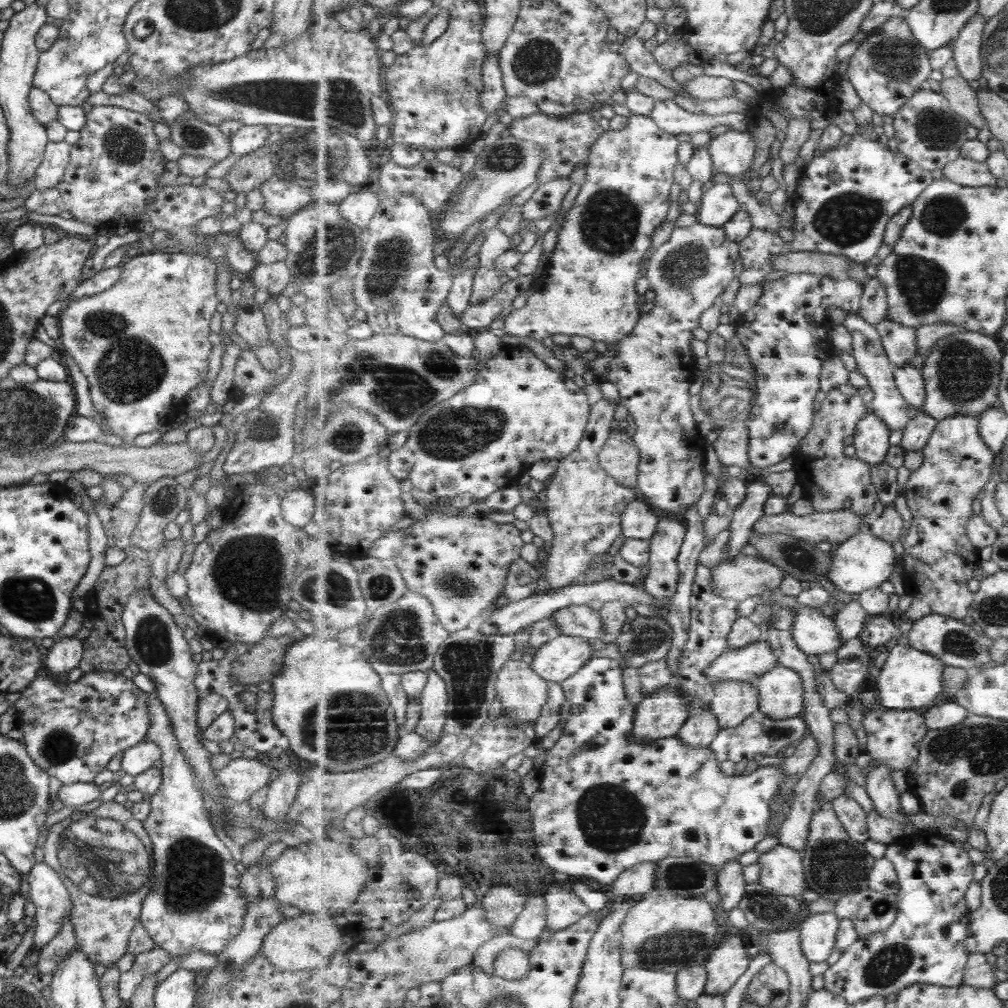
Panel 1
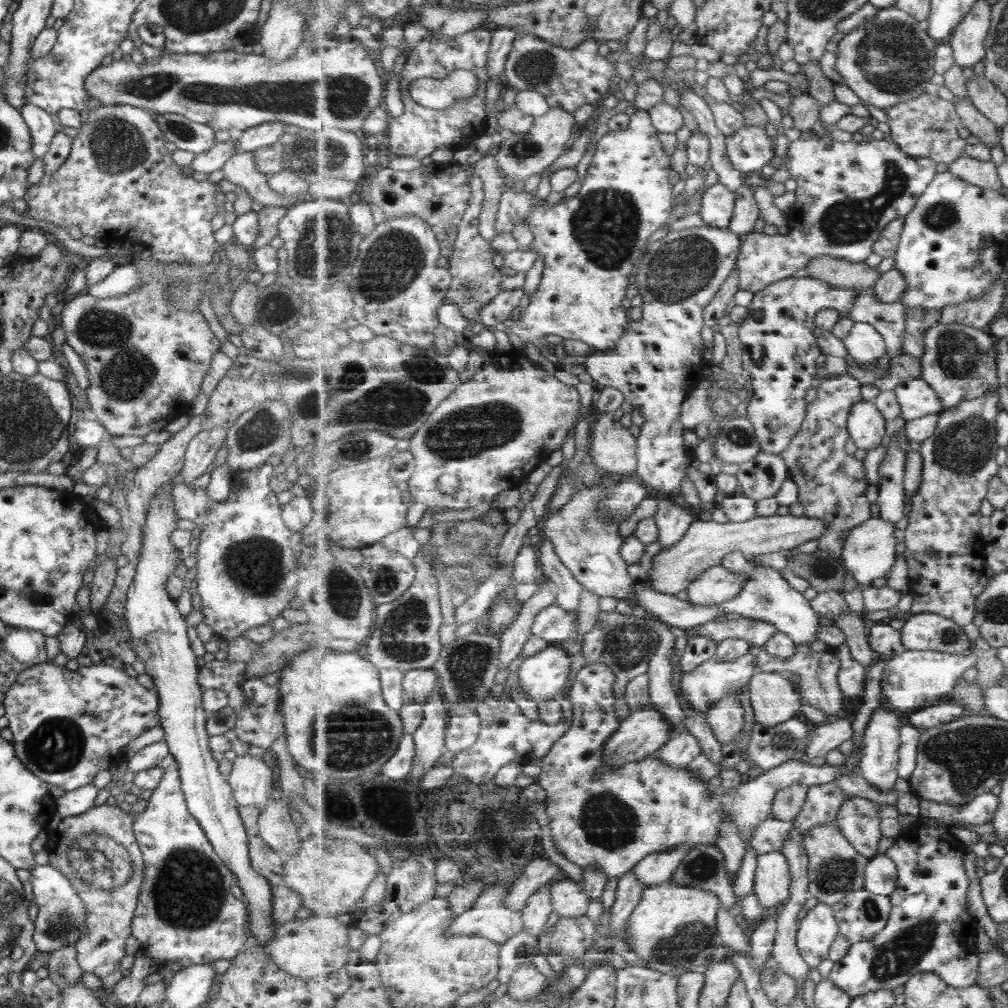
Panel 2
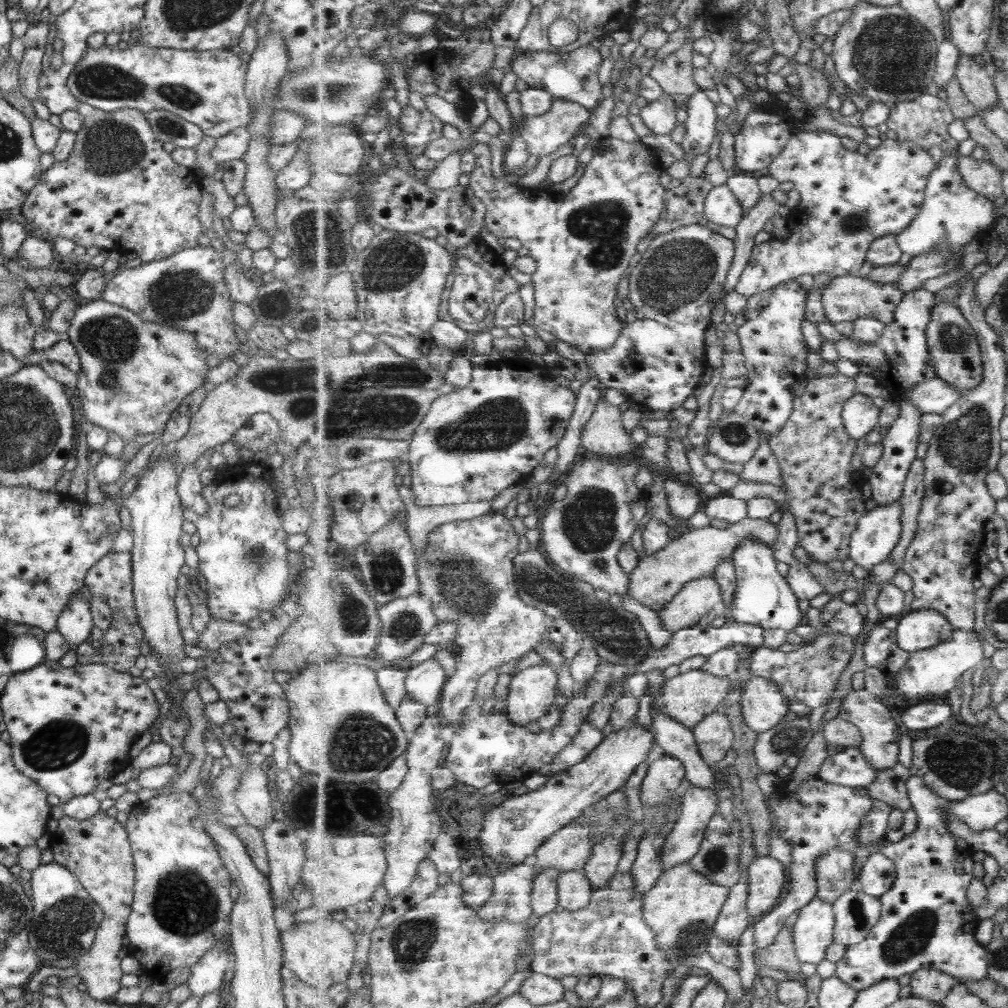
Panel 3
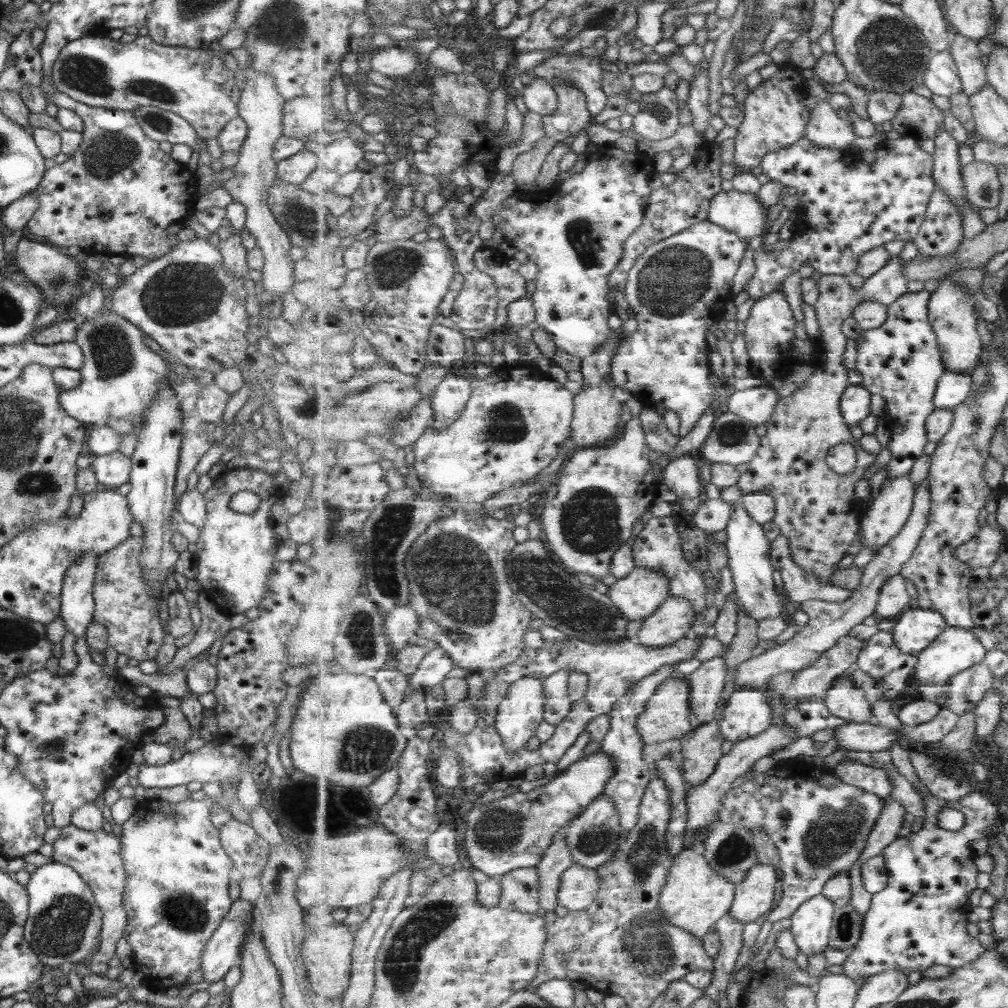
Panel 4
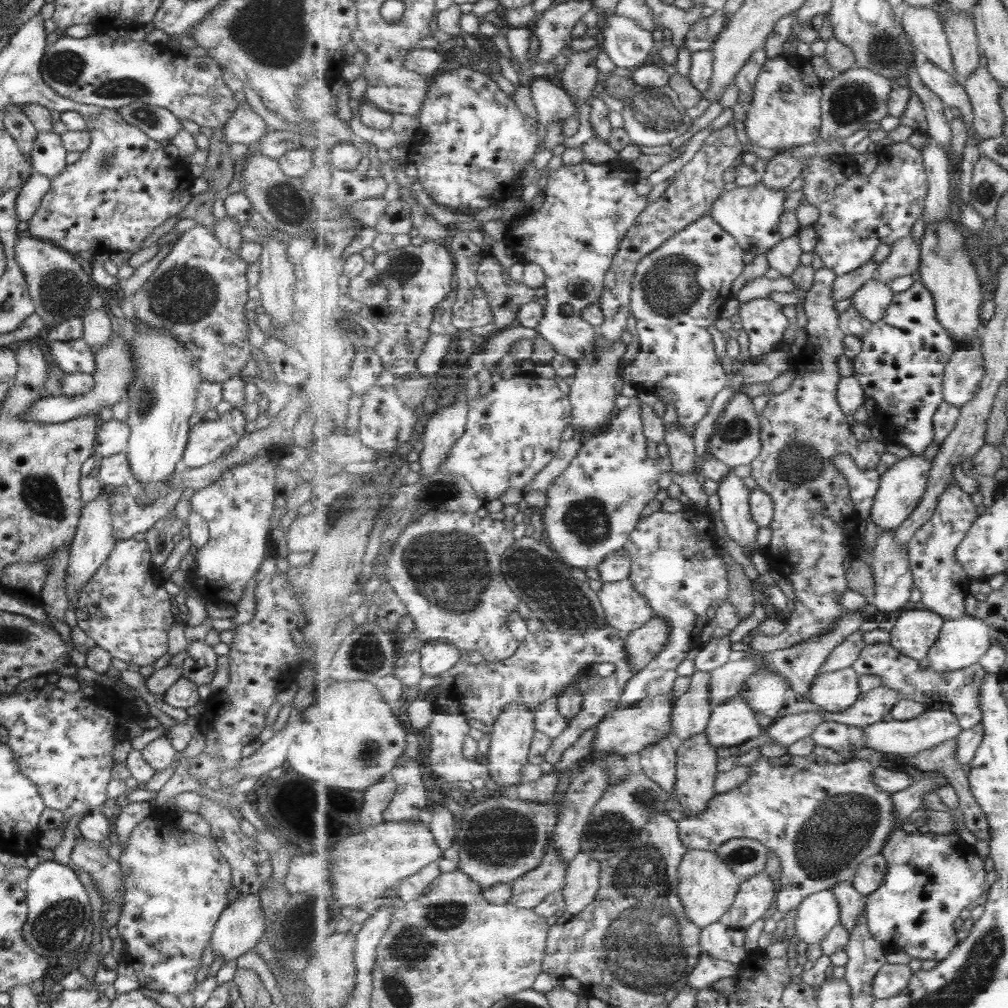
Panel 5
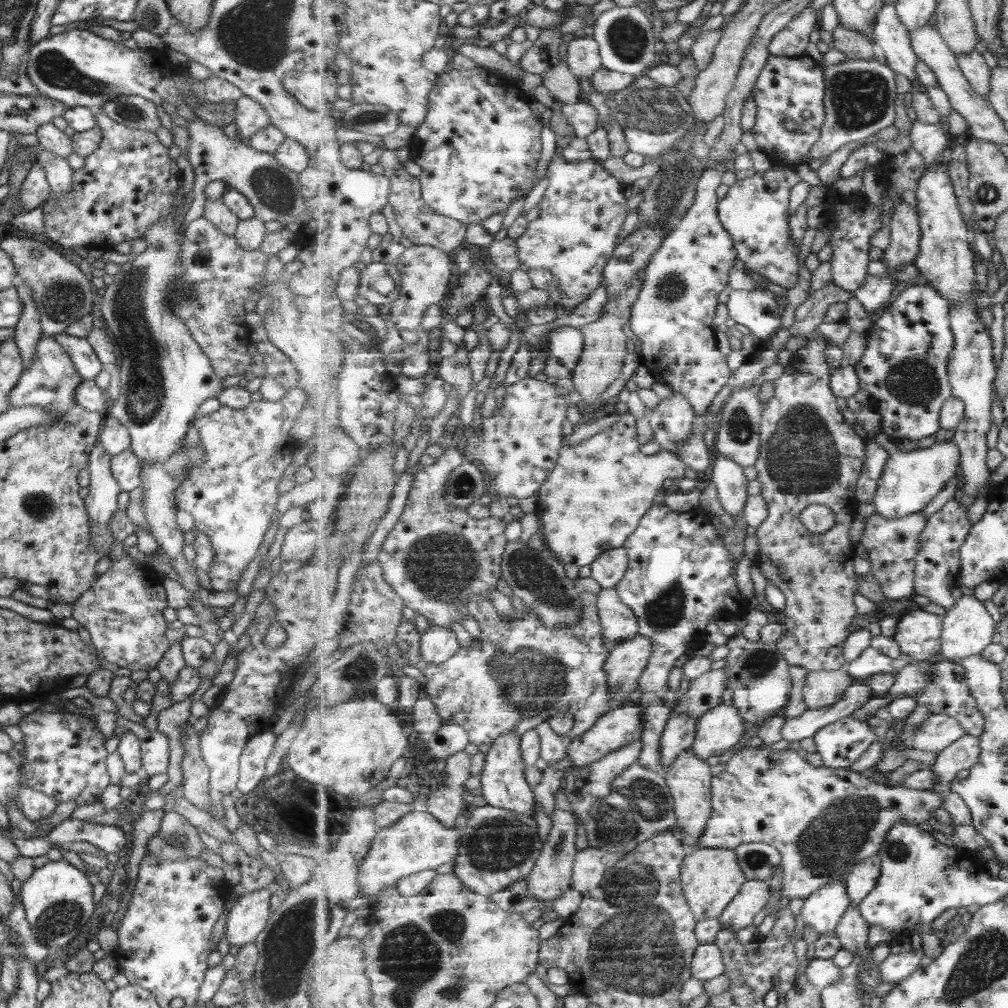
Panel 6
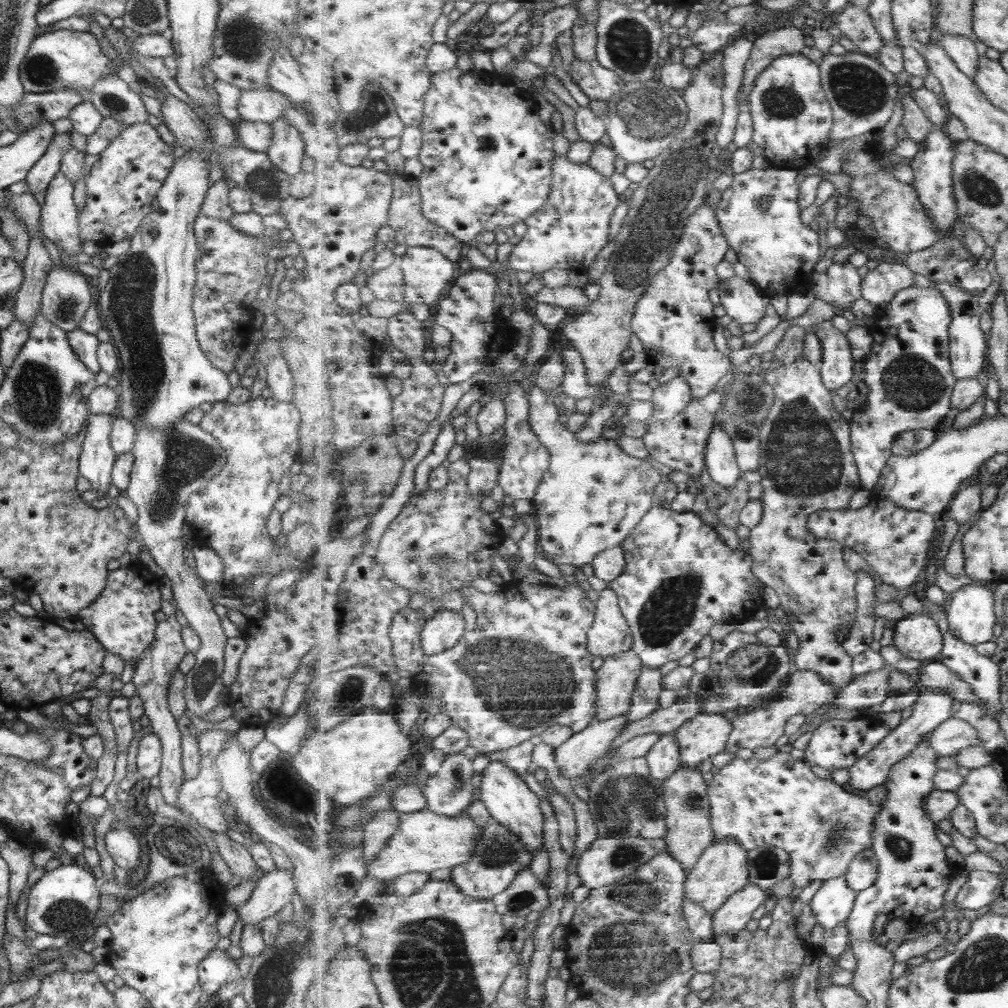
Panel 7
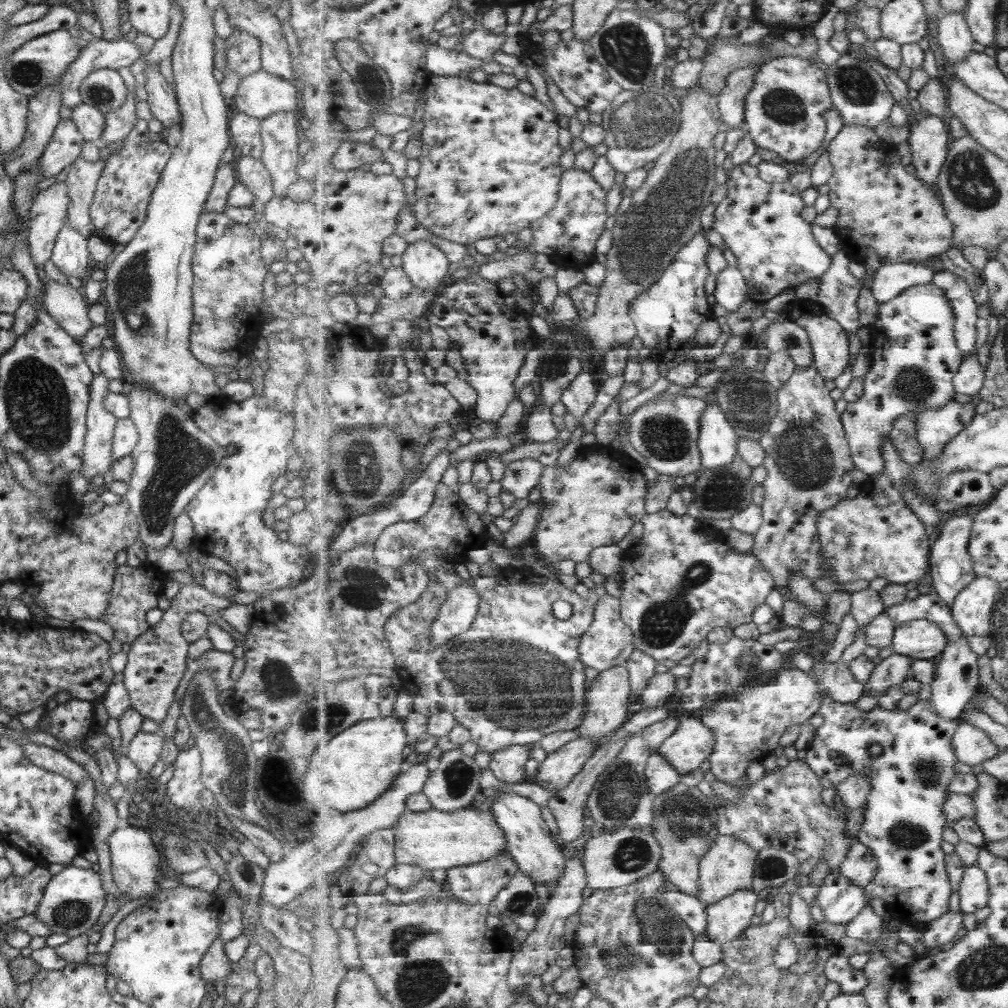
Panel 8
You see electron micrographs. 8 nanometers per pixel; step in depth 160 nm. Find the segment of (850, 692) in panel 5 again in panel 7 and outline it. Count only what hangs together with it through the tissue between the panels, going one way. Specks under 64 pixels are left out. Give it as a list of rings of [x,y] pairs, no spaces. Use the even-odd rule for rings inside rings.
[[[793,668],[793,674],[781,690],[777,698],[771,699],[764,705],[755,707],[746,713],[739,714],[738,717],[731,719],[734,725],[734,732],[731,733],[730,740],[727,743],[726,751],[733,758],[737,752],[744,748],[746,750],[755,750],[759,746],[775,746],[777,740],[786,734],[786,724],[796,714],[809,715],[815,710],[819,710],[823,704],[832,704],[837,700],[838,691],[829,681],[825,681],[821,675],[812,671],[804,671]]]

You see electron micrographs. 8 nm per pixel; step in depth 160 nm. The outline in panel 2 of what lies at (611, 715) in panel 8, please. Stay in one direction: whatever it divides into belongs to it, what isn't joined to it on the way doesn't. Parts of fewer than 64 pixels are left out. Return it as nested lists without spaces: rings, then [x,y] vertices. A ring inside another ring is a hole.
[[[723,564],[713,566],[688,586],[688,600],[693,604],[703,604],[705,608],[721,604],[735,598],[743,590],[747,577],[747,573],[732,572]]]

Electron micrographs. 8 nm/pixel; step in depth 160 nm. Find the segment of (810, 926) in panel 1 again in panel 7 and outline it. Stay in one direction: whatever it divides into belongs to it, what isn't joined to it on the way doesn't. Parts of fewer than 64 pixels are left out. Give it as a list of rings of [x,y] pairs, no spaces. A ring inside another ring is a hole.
[[[831,878],[822,883],[809,902],[816,923],[828,934],[847,921],[854,910],[858,892],[849,888],[846,878]]]

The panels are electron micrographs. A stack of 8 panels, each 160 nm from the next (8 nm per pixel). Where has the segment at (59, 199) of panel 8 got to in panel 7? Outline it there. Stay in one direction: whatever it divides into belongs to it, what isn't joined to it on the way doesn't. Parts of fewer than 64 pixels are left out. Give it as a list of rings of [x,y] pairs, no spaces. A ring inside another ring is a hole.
[[[31,237],[28,251],[22,262],[24,279],[15,295],[15,306],[12,308],[14,318],[31,326],[35,313],[40,308],[40,296],[47,273],[52,269],[53,262],[39,237]]]

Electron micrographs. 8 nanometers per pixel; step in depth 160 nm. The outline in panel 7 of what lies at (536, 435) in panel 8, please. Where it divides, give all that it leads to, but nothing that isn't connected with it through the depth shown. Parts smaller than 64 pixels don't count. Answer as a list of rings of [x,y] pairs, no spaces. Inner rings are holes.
[[[536,381],[534,383],[531,382],[529,390],[531,400],[531,427],[534,428],[535,434],[539,435],[539,439],[542,440],[543,445],[547,446],[547,449],[550,450],[551,454],[550,470],[546,473],[546,476],[543,477],[543,480],[538,488],[538,493],[531,500],[536,511],[535,523],[537,526],[538,550],[540,550],[540,552],[555,565],[571,564],[574,567],[581,567],[585,566],[585,564],[591,564],[599,553],[611,548],[619,547],[628,537],[630,537],[630,534],[635,531],[635,528],[638,526],[639,522],[642,521],[642,518],[649,512],[649,509],[652,506],[655,506],[654,492],[658,484],[661,483],[661,478],[663,478],[663,476],[661,476],[661,474],[659,474],[659,472],[657,472],[657,470],[655,470],[649,462],[645,462],[645,460],[641,460],[641,458],[633,458],[633,456],[629,456],[627,452],[623,452],[623,448],[615,442],[614,435],[612,434],[607,439],[602,437],[599,441],[593,441],[591,443],[586,440],[582,440],[582,438],[580,438],[580,434],[573,434],[571,430],[567,430],[566,426],[563,426],[563,424],[559,422],[559,416],[561,415],[559,415],[559,408],[557,408],[557,406],[555,406],[555,402],[553,402],[553,395],[543,392],[543,390],[536,385]]]

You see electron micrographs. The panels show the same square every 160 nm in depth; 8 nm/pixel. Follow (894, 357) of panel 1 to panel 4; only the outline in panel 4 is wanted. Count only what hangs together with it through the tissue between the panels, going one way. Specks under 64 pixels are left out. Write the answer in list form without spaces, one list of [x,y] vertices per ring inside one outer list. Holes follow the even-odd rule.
[[[898,256],[891,257],[879,272],[865,279],[859,289],[851,288],[846,275],[820,276],[817,281],[820,295],[814,309],[822,330],[821,366],[827,370],[815,368],[813,374],[792,395],[779,400],[775,416],[765,425],[767,430],[762,437],[761,447],[738,483],[744,495],[765,493],[775,499],[776,516],[773,521],[780,528],[780,534],[791,543],[794,561],[803,570],[814,573],[825,582],[832,580],[839,562],[858,537],[864,513],[860,508],[863,500],[853,492],[857,482],[877,462],[875,454],[861,448],[842,414],[843,394],[850,385],[848,370],[843,364],[847,335],[842,331],[842,324],[863,301],[877,301],[890,307],[901,298],[909,290],[904,263]],[[843,443],[849,443],[856,451],[857,465],[851,475],[839,475],[825,462],[827,452]]]

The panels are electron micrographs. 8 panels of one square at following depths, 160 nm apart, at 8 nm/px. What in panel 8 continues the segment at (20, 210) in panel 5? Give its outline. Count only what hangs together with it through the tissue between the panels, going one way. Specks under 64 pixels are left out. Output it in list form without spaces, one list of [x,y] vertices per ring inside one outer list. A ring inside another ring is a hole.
[[[60,119],[40,154],[38,169],[42,178],[57,175],[80,156],[83,137],[71,119]]]

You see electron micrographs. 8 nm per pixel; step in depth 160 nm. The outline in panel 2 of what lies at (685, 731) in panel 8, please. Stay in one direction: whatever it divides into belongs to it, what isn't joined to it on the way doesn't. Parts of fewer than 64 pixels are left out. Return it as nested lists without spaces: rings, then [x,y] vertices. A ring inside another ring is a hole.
[[[759,670],[748,686],[755,721],[769,727],[800,716],[804,702],[786,675]]]

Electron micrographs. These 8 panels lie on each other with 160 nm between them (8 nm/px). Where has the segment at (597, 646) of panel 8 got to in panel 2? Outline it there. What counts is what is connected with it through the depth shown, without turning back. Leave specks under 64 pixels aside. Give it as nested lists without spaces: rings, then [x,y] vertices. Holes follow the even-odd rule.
[[[790,513],[786,515],[775,516],[758,516],[745,522],[733,522],[731,520],[726,523],[714,522],[708,517],[698,517],[697,520],[691,523],[691,527],[681,542],[673,548],[661,549],[652,559],[652,567],[649,570],[647,578],[650,579],[650,584],[655,590],[664,592],[665,594],[679,594],[683,590],[688,590],[688,586],[713,566],[721,566],[723,559],[730,552],[743,551],[745,556],[750,559],[755,554],[771,554],[771,552],[787,552],[794,550],[797,546],[809,542],[810,540],[818,541],[829,530],[829,525],[824,520],[817,518],[809,518],[805,516],[793,516]]]

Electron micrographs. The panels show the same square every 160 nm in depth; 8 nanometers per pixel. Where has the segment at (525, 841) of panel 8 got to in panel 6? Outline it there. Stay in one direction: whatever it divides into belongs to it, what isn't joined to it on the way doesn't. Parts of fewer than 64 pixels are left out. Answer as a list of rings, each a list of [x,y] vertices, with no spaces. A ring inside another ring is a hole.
[[[514,730],[503,734],[492,743],[487,752],[486,765],[480,780],[482,795],[488,804],[512,810],[517,814],[525,814],[527,819],[530,819],[531,816],[535,817],[536,796],[533,787],[527,784],[527,778],[525,778],[527,764],[522,754],[522,735]]]

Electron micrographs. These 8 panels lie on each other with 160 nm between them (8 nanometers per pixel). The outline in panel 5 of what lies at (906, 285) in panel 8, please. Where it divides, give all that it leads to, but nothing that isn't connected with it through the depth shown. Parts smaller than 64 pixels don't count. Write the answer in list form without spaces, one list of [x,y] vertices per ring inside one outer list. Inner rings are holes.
[[[878,277],[869,279],[852,297],[854,307],[873,324],[886,316],[895,293]]]

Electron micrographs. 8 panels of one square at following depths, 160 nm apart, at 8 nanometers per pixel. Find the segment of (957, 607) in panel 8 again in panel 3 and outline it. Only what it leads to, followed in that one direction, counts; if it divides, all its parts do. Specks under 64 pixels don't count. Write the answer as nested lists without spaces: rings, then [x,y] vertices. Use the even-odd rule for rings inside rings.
[[[955,627],[950,641],[912,653],[912,657],[906,662],[906,665],[900,668],[899,673],[890,680],[896,681],[898,692],[901,692],[909,700],[922,698],[923,702],[929,702],[935,695],[943,700],[945,694],[947,696],[953,688],[959,687],[962,680],[961,676],[967,670],[975,669],[987,663],[981,645],[982,640],[979,638],[980,634],[975,631],[961,630]]]

